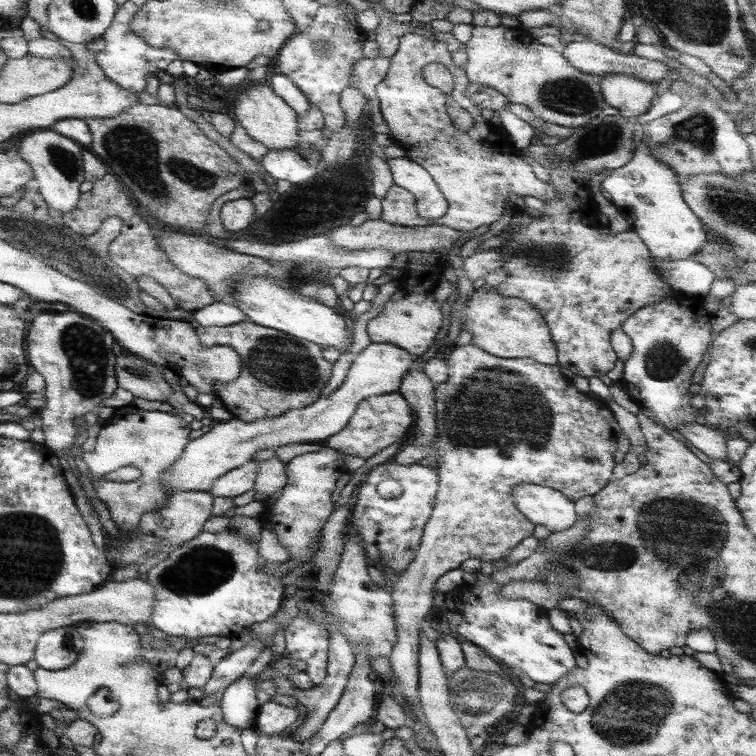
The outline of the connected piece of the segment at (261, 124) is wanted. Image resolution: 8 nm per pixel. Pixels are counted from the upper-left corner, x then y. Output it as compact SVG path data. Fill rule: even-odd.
M256 84L248 89L244 89L237 96L235 102L236 119L246 134L264 144L268 151L284 151L294 149L301 143L298 115L296 111L283 99L277 95L268 84Z

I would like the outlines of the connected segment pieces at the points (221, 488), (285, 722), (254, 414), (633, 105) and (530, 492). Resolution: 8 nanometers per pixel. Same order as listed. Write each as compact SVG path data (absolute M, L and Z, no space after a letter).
M258 458L236 467L234 470L230 470L230 472L219 476L219 478L214 481L212 489L208 492L215 498L232 499L234 496L240 496L253 490L258 467Z
M274 701L259 705L254 730L269 735L280 735L298 718L296 707L287 707Z
M246 320L230 326L198 326L195 331L200 339L200 346L230 346L240 355L240 375L230 383L214 385L214 396L226 405L226 410L234 419L242 422L256 422L262 418L276 418L286 414L288 410L296 410L310 406L321 398L321 391L331 378L333 364L323 357L323 349L318 345L304 341L302 338L290 336L279 330L260 326Z
M609 74L601 79L601 93L606 106L619 110L623 117L635 119L646 114L656 96L656 84L633 74Z
M520 484L520 486L514 486L512 499L514 499L516 508L530 522L535 525L542 524L552 532L568 530L577 521L574 501L568 499L566 495L561 494L558 490L546 486L534 486L534 484Z

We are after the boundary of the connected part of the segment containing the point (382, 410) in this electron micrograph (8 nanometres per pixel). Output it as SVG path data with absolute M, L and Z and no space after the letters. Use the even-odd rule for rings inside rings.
M398 392L379 395L362 400L348 425L344 426L340 432L329 436L324 440L326 447L339 450L341 453L350 456L358 456L358 458L372 458L374 454L378 454L390 444L401 440L404 433L412 426L414 418L412 409L408 401Z

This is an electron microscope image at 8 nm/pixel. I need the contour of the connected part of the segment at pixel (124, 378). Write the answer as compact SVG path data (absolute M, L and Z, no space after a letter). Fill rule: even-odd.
M124 353L116 360L116 383L131 397L164 402L174 394L158 367L132 354Z

